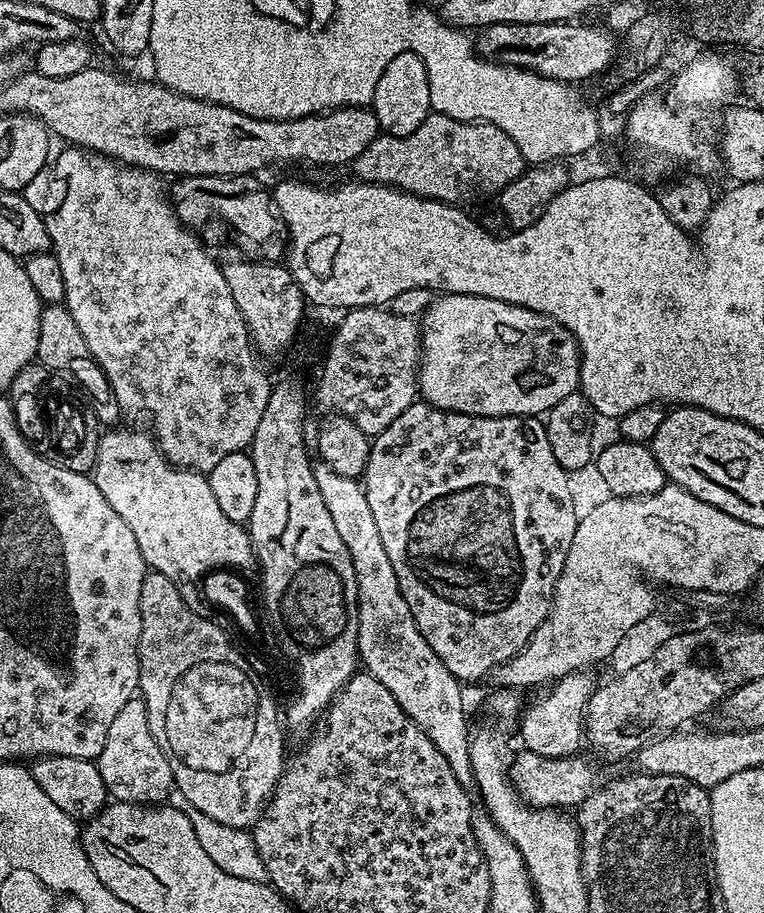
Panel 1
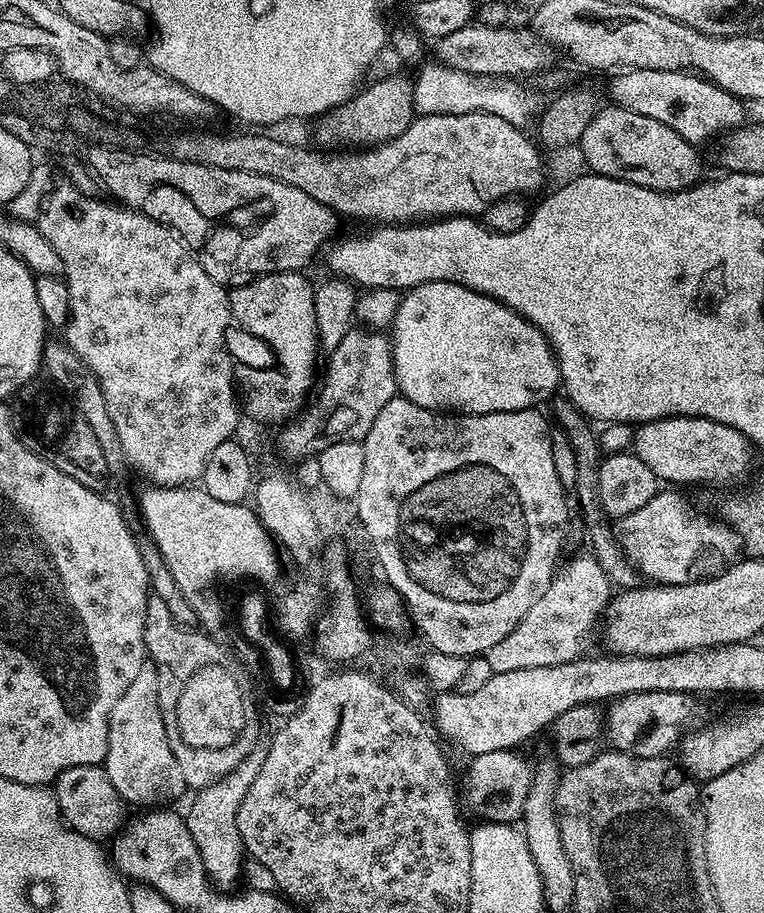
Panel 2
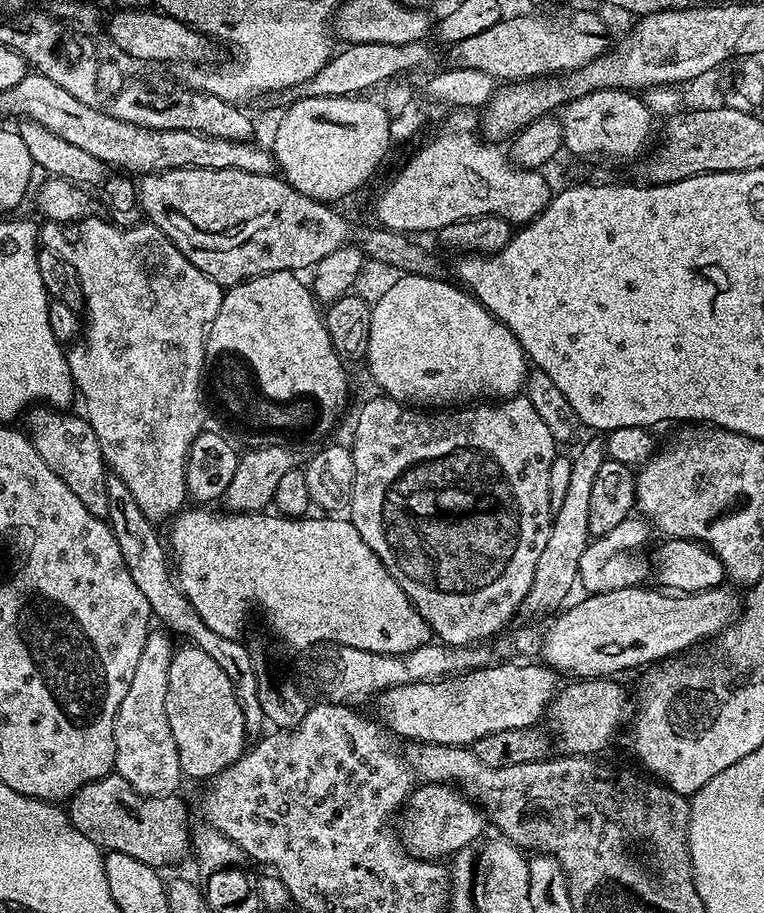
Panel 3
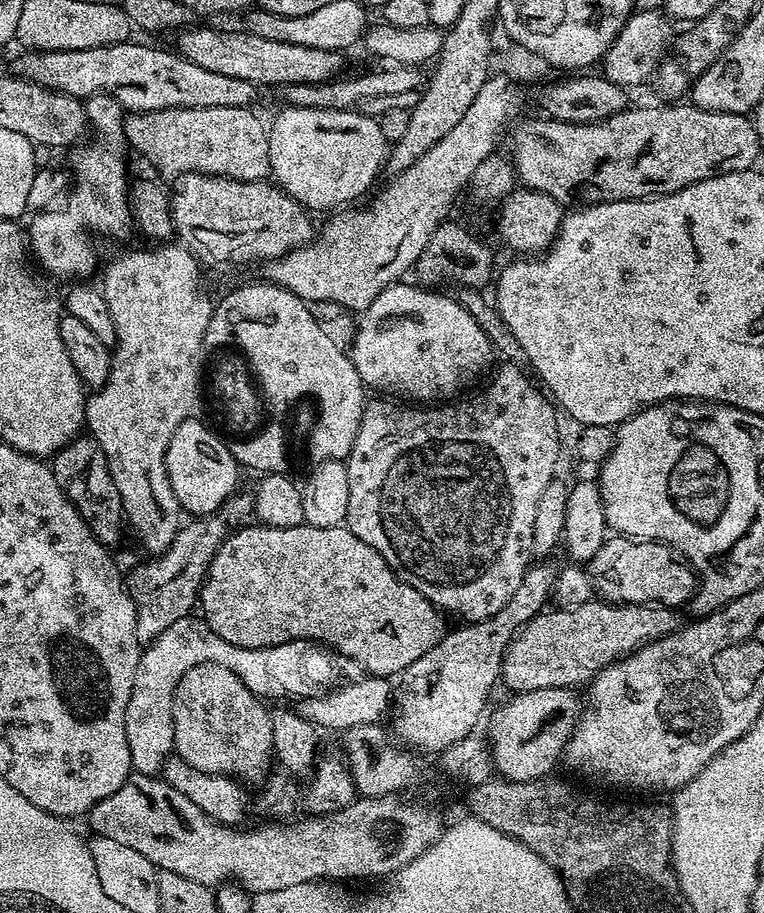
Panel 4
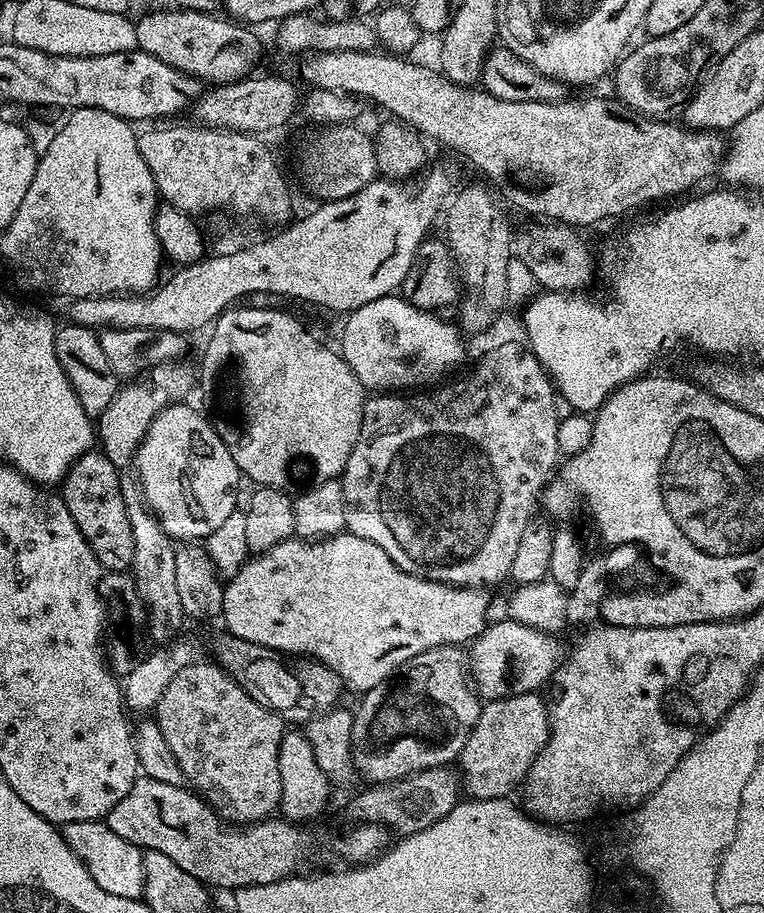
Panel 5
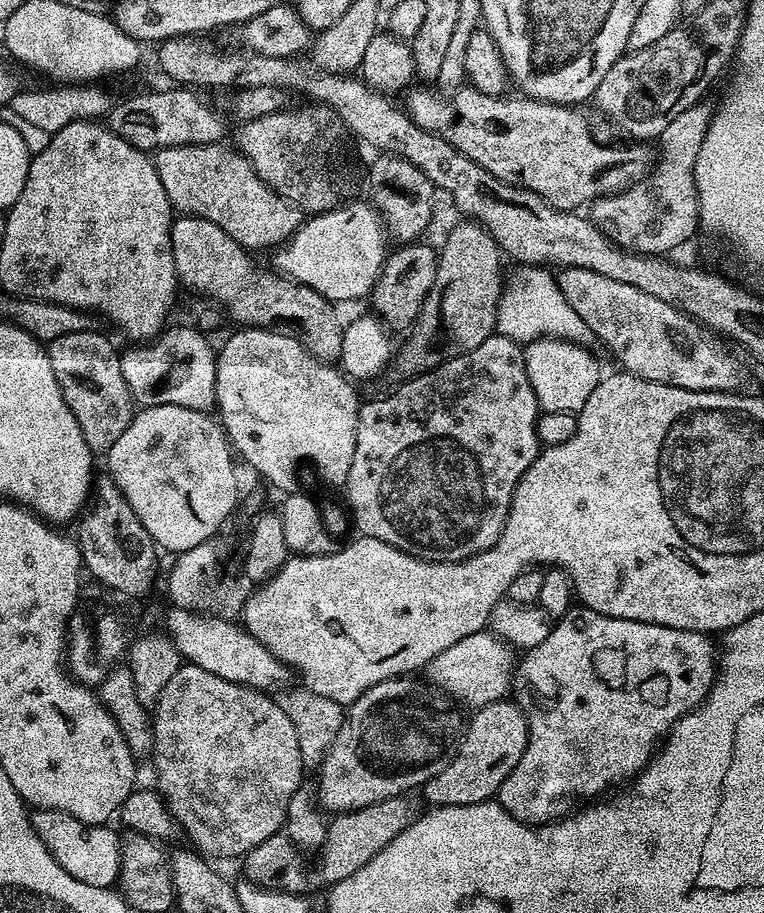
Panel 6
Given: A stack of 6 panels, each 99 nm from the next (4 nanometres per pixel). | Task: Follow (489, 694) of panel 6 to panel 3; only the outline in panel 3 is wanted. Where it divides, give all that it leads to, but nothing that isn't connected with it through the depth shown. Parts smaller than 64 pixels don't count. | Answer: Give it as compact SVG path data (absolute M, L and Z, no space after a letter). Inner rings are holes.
M639 586L614 589L608 593L588 594L583 597L585 600L578 601L573 608L565 607L555 617L557 620L553 622L545 638L543 635L543 663L555 668L557 673L569 672L572 678L612 678L620 674L616 672L628 672L631 668L643 669L645 666L652 666L659 661L687 653L697 647L695 644L699 640L711 641L736 619L742 608L741 597L736 597L731 592L733 589L728 586L698 593L676 593L661 590L659 587L648 587Z

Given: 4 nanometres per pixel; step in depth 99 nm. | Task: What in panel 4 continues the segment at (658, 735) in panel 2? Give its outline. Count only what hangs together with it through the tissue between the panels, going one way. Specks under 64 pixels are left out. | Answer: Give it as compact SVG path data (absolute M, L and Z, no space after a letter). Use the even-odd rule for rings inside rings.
M543 688L542 690L530 690L529 692L517 692L509 695L509 700L493 714L489 715L488 732L486 739L492 750L492 763L495 771L503 779L514 782L528 782L530 780L543 780L548 772L557 763L561 763L564 748L568 739L572 737L572 731L576 729L578 719L578 700L576 704L575 691L572 688Z

